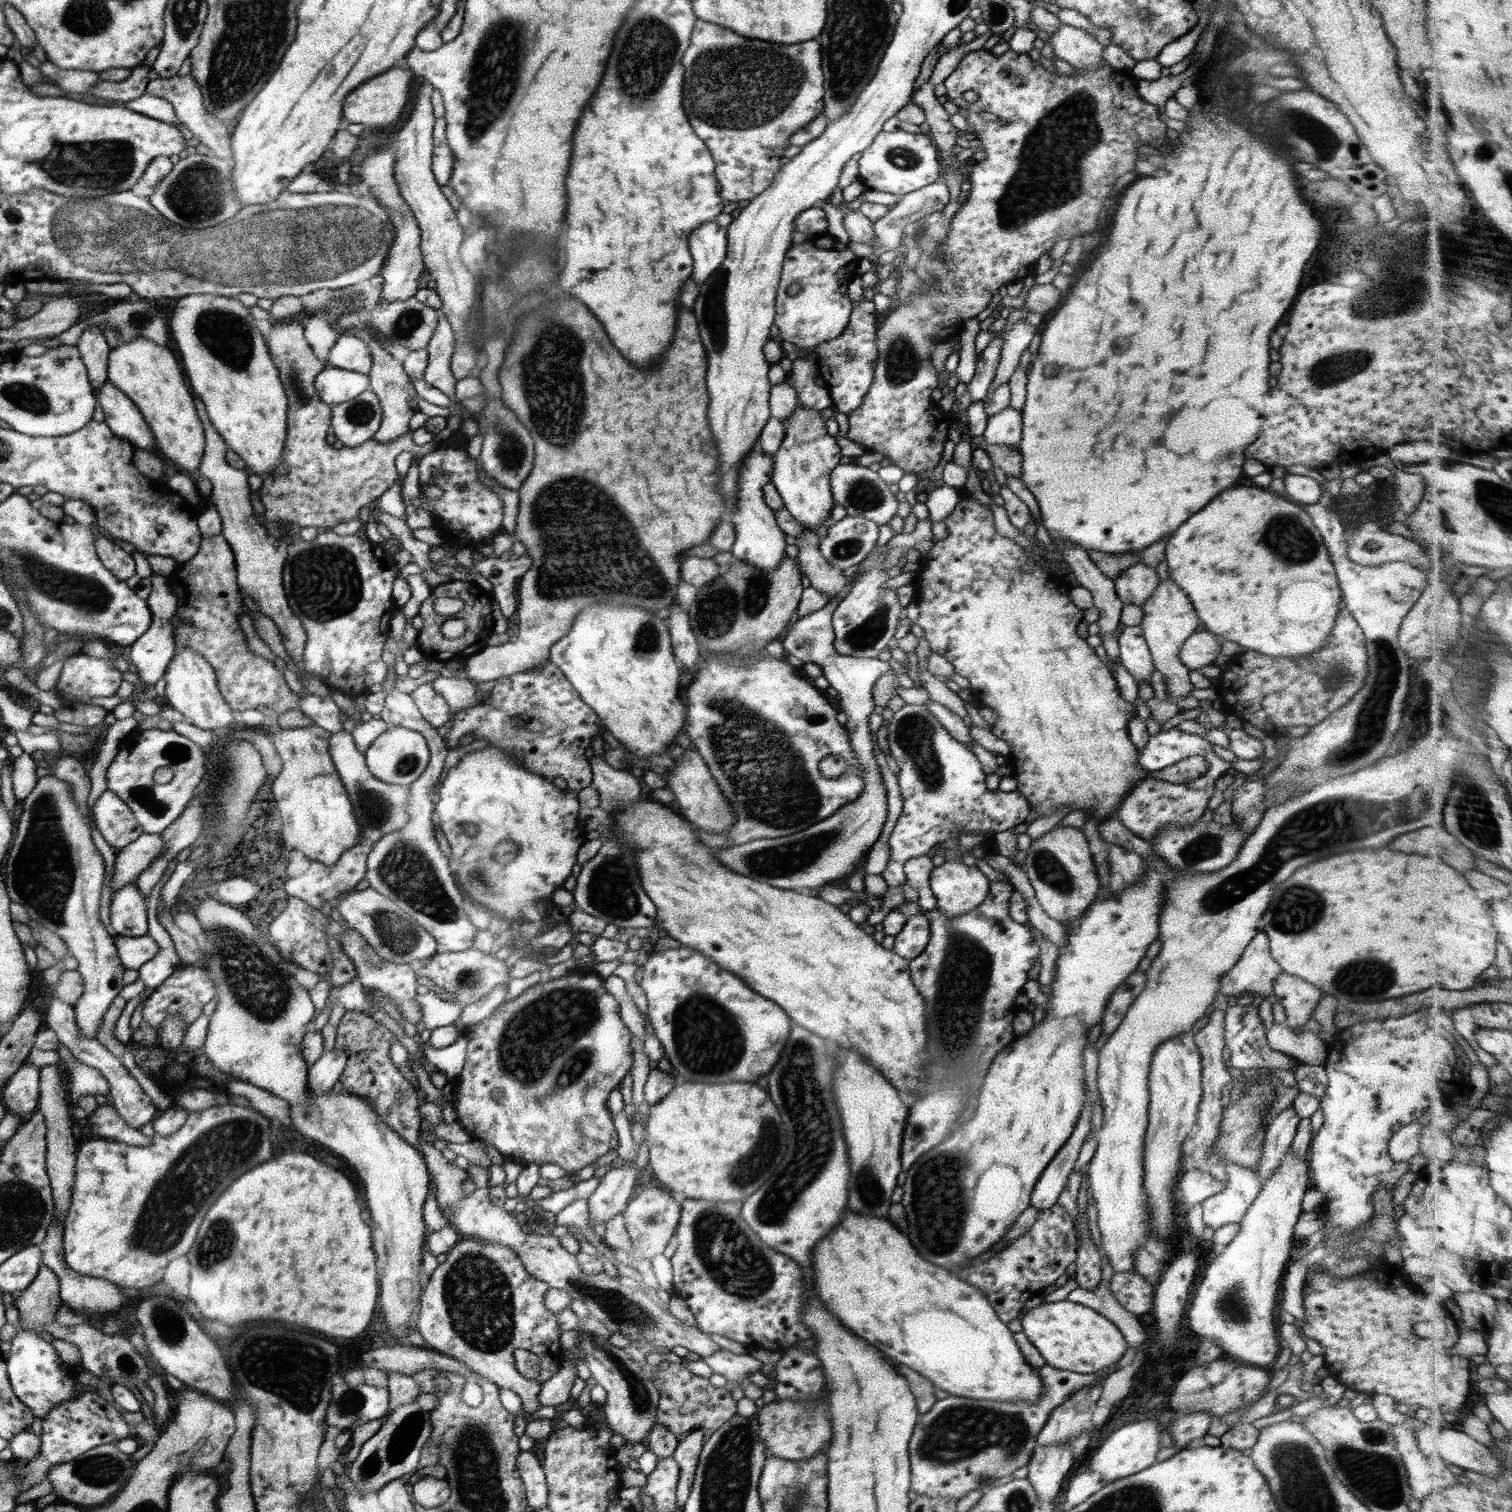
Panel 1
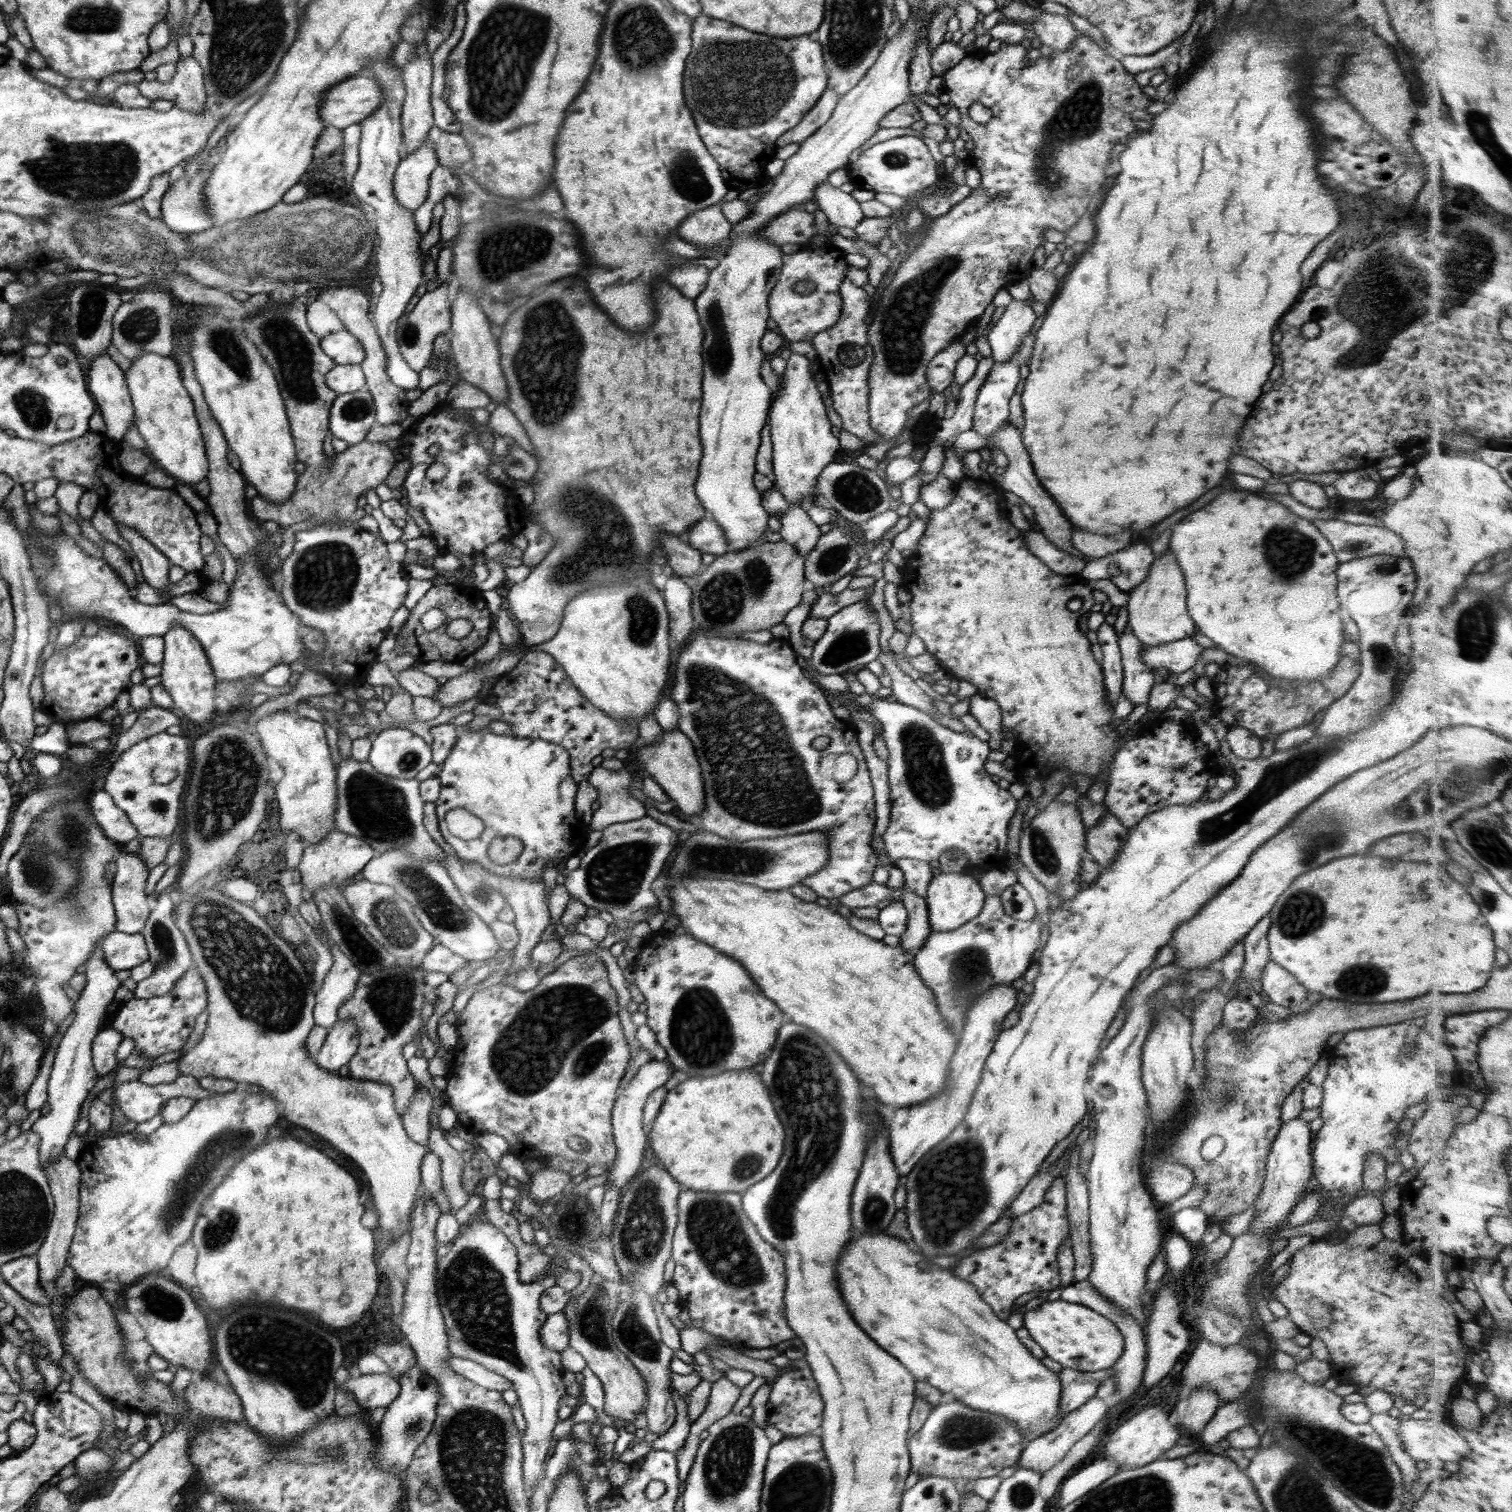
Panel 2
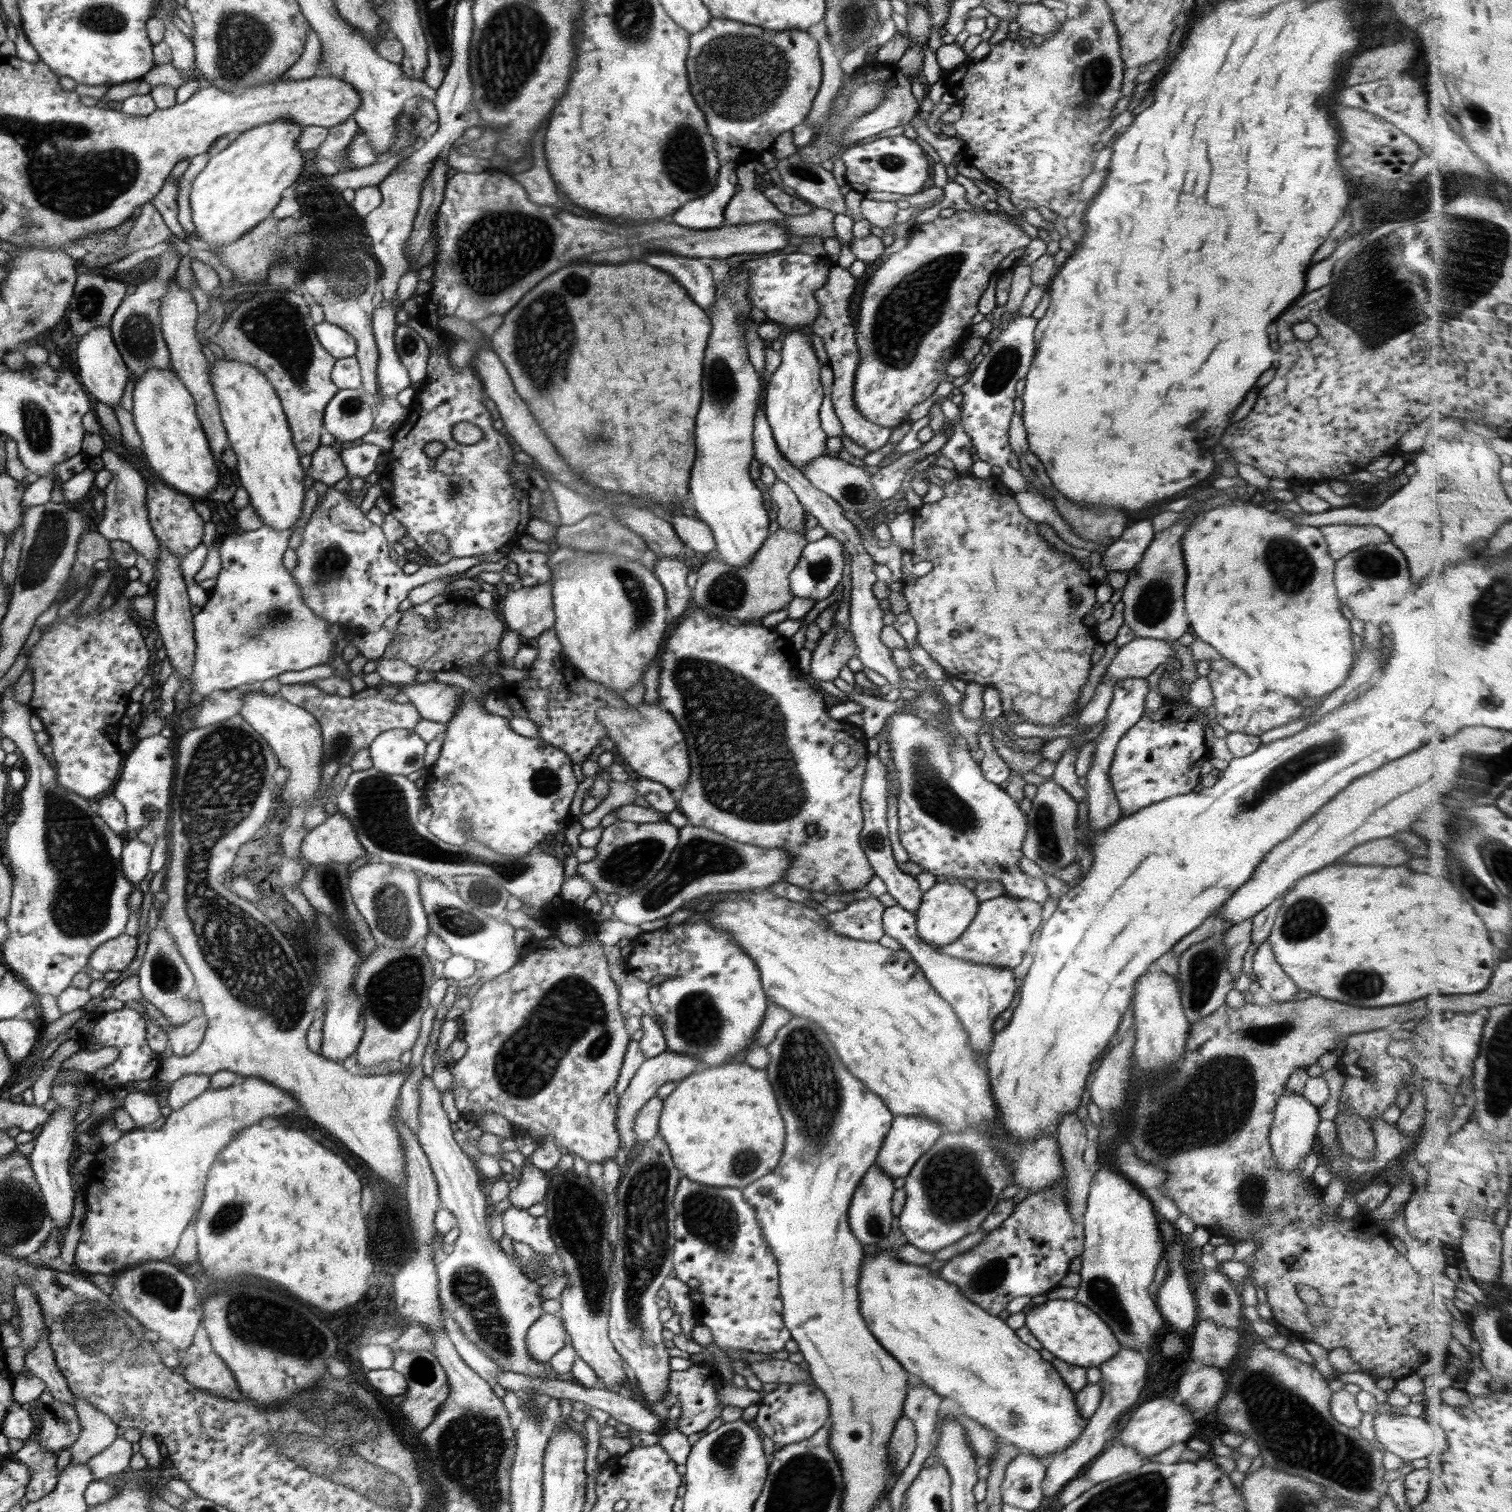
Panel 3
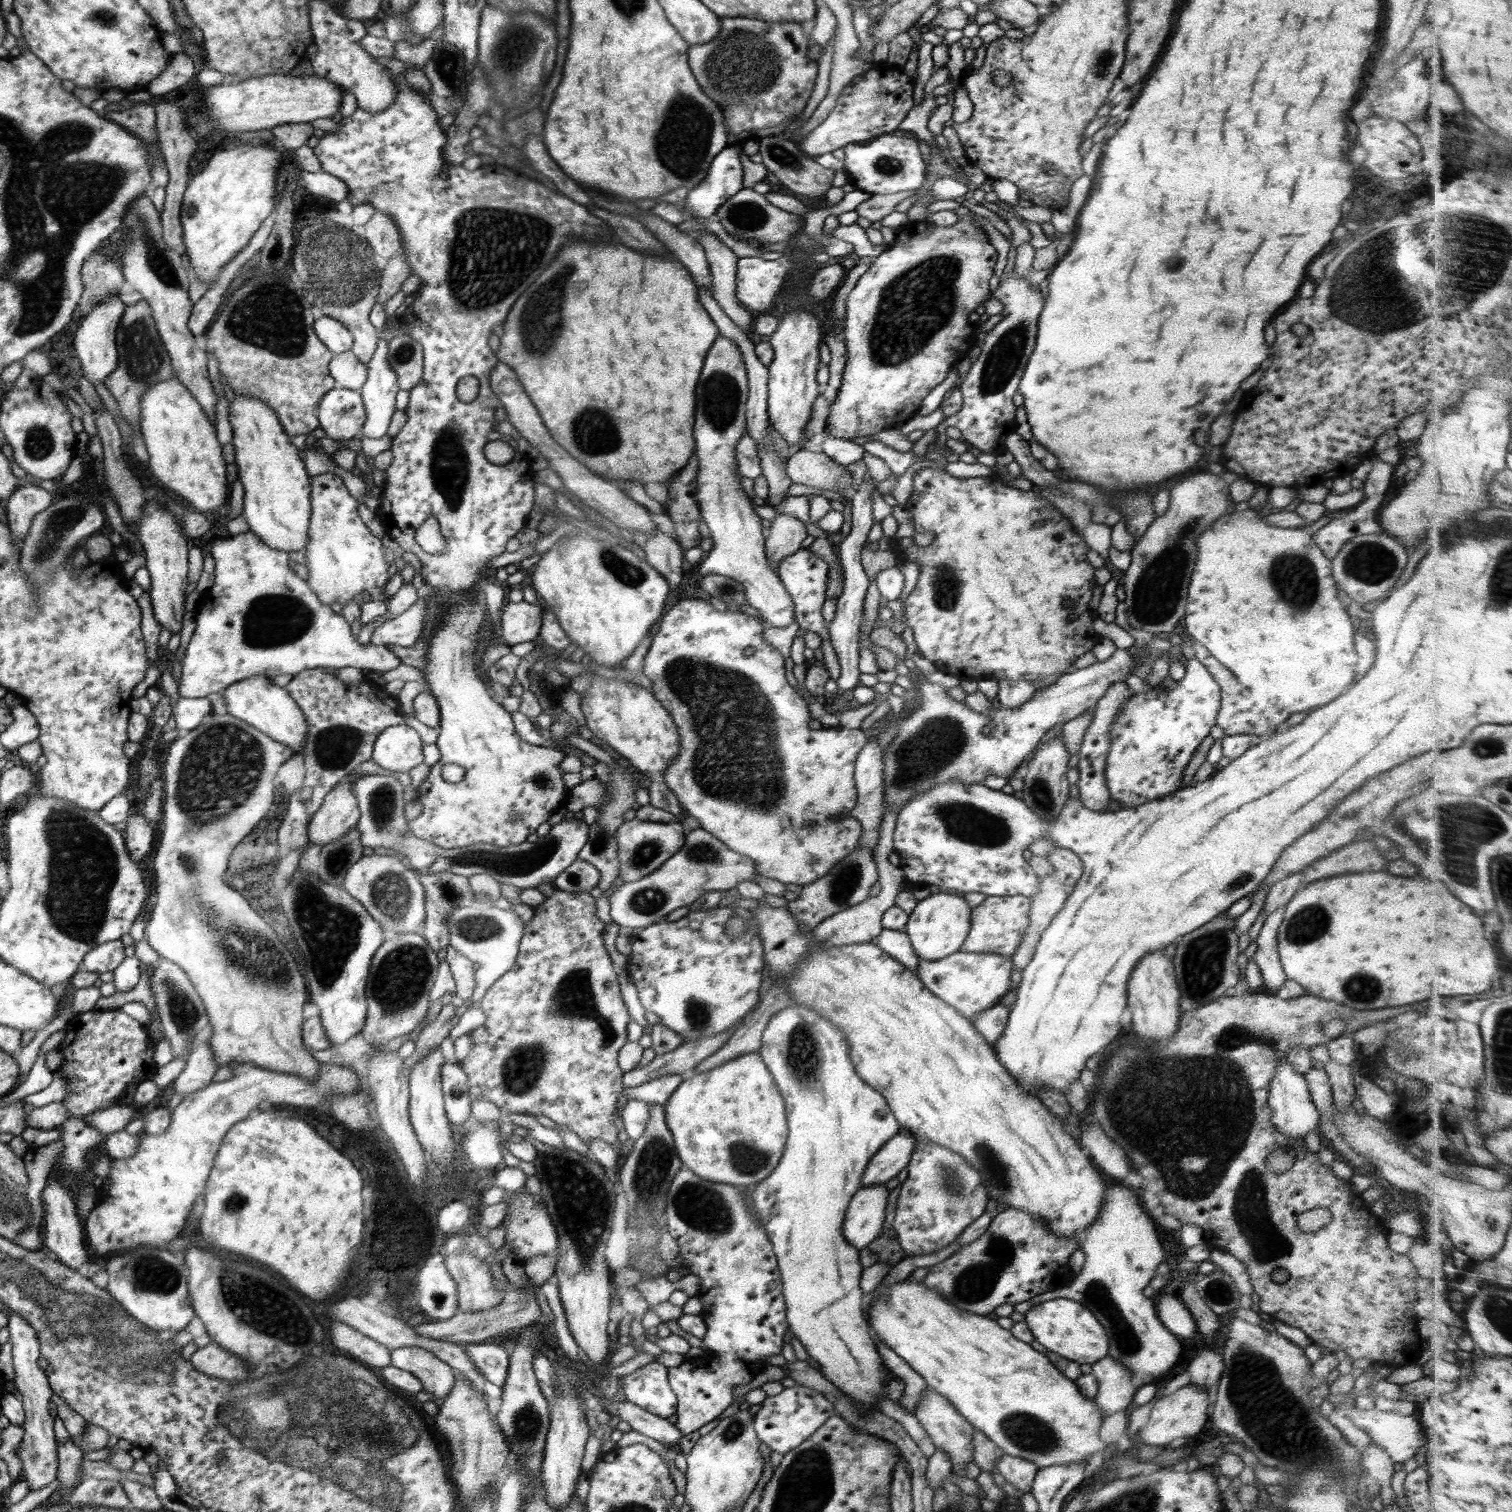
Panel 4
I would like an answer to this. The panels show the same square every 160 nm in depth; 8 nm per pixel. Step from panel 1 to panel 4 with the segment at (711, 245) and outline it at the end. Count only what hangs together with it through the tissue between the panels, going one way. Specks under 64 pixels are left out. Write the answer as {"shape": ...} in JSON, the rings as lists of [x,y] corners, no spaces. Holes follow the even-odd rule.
{"shape":[[[735,144],[720,151],[710,163],[703,182],[690,190],[685,210],[695,218],[710,218],[731,196],[742,190],[741,145]]]}

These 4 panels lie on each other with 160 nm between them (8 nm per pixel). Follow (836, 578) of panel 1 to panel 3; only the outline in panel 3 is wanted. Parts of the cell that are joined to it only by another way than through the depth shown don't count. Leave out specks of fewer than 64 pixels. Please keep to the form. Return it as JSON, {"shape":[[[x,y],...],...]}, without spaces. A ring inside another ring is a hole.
{"shape":[[[776,478],[768,490],[773,507],[778,513],[777,522],[786,531],[804,531],[804,508],[786,482]]]}

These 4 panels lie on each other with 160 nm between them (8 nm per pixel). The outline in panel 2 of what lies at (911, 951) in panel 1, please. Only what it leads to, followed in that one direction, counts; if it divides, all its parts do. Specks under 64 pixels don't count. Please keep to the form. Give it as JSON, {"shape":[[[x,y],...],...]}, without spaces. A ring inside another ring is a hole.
{"shape":[[[905,890],[901,900],[907,910],[906,932],[899,938],[899,946],[911,950],[921,948],[931,933],[926,899]]]}

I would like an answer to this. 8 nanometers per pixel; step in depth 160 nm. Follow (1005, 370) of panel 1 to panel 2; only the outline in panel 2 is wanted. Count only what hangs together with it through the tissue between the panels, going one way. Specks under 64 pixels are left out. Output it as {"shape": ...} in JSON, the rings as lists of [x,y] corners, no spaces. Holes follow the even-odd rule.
{"shape":[[[1012,299],[987,335],[991,346],[991,357],[996,362],[1006,362],[1015,356],[1023,338],[1031,331],[1036,318],[1029,301]]]}

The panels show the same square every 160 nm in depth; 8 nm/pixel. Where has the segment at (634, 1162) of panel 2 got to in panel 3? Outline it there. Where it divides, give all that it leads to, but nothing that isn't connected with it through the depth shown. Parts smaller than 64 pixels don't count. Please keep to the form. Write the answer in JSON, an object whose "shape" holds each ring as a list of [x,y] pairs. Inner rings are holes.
{"shape":[[[664,1051],[654,1058],[647,1058],[641,1064],[640,1068],[634,1073],[632,1080],[626,1087],[626,1091],[619,1097],[618,1111],[616,1111],[616,1130],[618,1130],[620,1144],[624,1146],[626,1156],[630,1154],[634,1144],[636,1144],[637,1136],[633,1131],[633,1122],[638,1111],[644,1107],[648,1100],[656,1096],[658,1087],[668,1081],[681,1081],[689,1074],[692,1074],[702,1067],[700,1060],[689,1054],[678,1054],[677,1052]]]}

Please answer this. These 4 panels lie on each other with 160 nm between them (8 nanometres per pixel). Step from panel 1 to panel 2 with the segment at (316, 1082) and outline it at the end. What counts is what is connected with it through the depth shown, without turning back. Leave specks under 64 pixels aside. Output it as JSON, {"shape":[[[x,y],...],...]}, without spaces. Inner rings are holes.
{"shape":[[[337,1019],[329,1030],[324,1044],[315,1055],[317,1065],[328,1072],[337,1072],[356,1054],[359,1038],[358,1030],[351,1020]]]}

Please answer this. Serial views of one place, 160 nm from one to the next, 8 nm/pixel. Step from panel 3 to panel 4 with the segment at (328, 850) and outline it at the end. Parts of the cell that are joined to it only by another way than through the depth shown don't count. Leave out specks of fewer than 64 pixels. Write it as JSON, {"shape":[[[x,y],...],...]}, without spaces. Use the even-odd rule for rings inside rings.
{"shape":[[[352,772],[345,776],[334,788],[324,797],[322,806],[311,816],[307,835],[310,844],[328,844],[338,840],[345,832],[352,830],[358,824],[361,812],[358,808],[356,795],[353,793],[353,782],[365,774],[356,775]]]}

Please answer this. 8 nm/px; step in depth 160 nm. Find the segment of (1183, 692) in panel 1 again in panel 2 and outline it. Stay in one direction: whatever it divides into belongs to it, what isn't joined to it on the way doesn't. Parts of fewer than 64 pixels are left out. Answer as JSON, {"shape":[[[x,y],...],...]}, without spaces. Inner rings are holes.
{"shape":[[[1170,548],[1159,558],[1154,558],[1144,582],[1134,588],[1128,596],[1128,604],[1126,605],[1128,610],[1127,627],[1132,628],[1132,634],[1142,644],[1156,646],[1192,637],[1195,634],[1196,626],[1187,609],[1185,578]]]}

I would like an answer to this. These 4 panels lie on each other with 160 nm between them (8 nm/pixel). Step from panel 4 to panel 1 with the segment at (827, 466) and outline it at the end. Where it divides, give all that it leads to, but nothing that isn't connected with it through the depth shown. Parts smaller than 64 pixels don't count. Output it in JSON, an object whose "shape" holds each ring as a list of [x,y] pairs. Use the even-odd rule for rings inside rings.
{"shape":[[[840,462],[830,474],[830,490],[834,504],[843,506],[848,516],[864,516],[878,527],[896,518],[899,505],[894,497],[894,489],[886,485],[878,473],[869,467],[853,462]]]}

